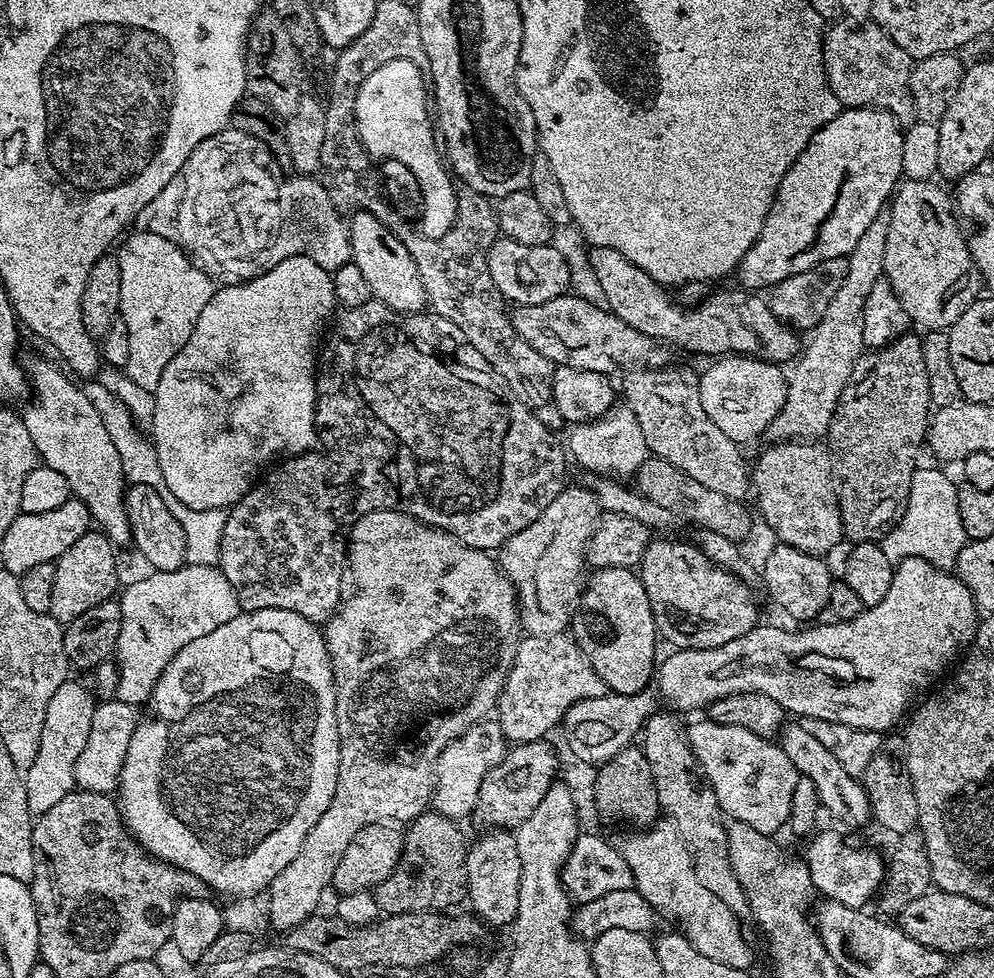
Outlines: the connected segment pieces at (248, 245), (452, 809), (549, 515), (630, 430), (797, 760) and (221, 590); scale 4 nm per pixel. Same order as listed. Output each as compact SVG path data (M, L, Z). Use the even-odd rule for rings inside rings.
M231 126L224 128L218 134L214 134L210 138L206 138L197 146L194 151L188 155L184 165L178 170L178 174L174 174L174 178L170 178L170 182L166 182L166 186L162 190L162 194L158 194L158 198L154 198L154 202L149 202L147 206L136 215L135 227L141 232L149 232L150 234L158 234L162 238L166 238L170 242L174 242L178 247L184 249L185 253L200 267L203 272L207 272L217 285L227 286L230 284L245 284L247 280L252 280L262 273L268 272L274 266L278 266L278 262L282 262L286 258L294 258L295 256L305 256L314 262L318 262L318 266L322 266L327 272L333 273L338 270L338 266L349 263L350 249L348 247L348 225L340 216L341 209L334 206L334 202L330 202L330 194L326 194L326 190L321 186L319 179L312 176L302 176L299 174L289 175L287 180L275 167L268 168L268 160L270 164L270 153L265 144L258 142L258 138L254 138L250 134L246 134L242 130Z
M485 718L470 726L470 730L450 742L450 746L446 746L438 758L431 807L445 818L457 822L463 821L463 816L471 817L476 811L478 790L482 790L482 778L486 778L486 774L490 774L490 770L502 762L505 751L504 732L495 719Z
M566 486L526 530L500 545L498 563L516 587L520 626L527 635L558 636L571 625L586 580L586 553L601 515L602 510L590 490Z
M620 402L606 416L600 416L589 424L577 424L571 429L566 448L581 464L581 469L597 472L599 476L613 478L635 477L636 472L650 457L646 446L646 437L642 434L642 426L638 426L638 418L628 409L628 405Z
M785 723L778 743L790 758L790 762L794 762L796 771L801 776L810 778L814 786L818 786L818 798L827 815L829 812L830 815L837 816L842 823L849 824L852 828L872 820L872 807L863 783L857 777L848 775L848 771L838 762L838 758L834 758L834 754L830 754L830 750L826 750L826 746L822 746L822 742L818 742L818 738L814 738L814 734L810 734L810 730L806 730L803 723Z
M187 563L173 572L152 570L147 574L149 576L134 581L118 596L122 630L114 653L120 675L115 699L137 706L151 701L158 678L182 646L190 646L194 638L202 638L210 634L210 630L218 630L218 626L230 622L230 618L242 611L234 586L230 586L219 567Z

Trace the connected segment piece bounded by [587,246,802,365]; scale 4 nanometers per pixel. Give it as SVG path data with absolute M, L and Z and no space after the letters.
M595 246L587 250L592 276L604 295L603 303L608 311L622 318L626 326L634 326L634 330L673 349L681 348L682 351L693 352L696 356L712 356L708 358L750 356L783 365L784 360L791 361L801 347L802 340L796 337L799 335L769 310L767 299L760 297L759 300L756 297L759 295L749 294L744 290L716 292L713 296L705 295L691 306L685 306L679 299L672 300L668 293L671 291L665 285L650 278L650 274L646 274L644 270L638 270L638 266L622 258L618 250Z

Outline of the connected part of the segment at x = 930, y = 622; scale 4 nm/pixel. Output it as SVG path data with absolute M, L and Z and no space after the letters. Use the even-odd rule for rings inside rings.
M912 557L895 565L890 590L886 590L886 598L882 598L882 602L865 608L858 618L831 623L804 626L801 632L757 626L742 634L742 638L734 638L722 646L669 651L669 656L664 661L661 659L655 669L654 689L669 704L665 704L669 709L681 713L691 708L707 709L714 701L727 696L761 692L766 694L766 698L774 698L785 713L792 715L793 712L796 715L793 717L825 720L884 734L887 728L905 719L917 697L931 689L949 671L948 663L952 659L955 661L971 645L978 627L978 613L976 600L959 576Z

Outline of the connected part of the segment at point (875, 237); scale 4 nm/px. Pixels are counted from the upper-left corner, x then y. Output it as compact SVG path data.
M882 214L870 222L852 253L847 256L848 273L838 294L834 294L830 306L826 306L826 314L822 314L815 328L811 329L809 336L812 337L806 340L798 359L791 365L792 372L790 368L787 373L786 402L774 422L768 424L766 436L769 441L796 442L801 438L820 438L827 433L842 390L858 358L866 351L862 338L862 306L866 306L866 298L874 282L884 275L887 233L888 217Z

